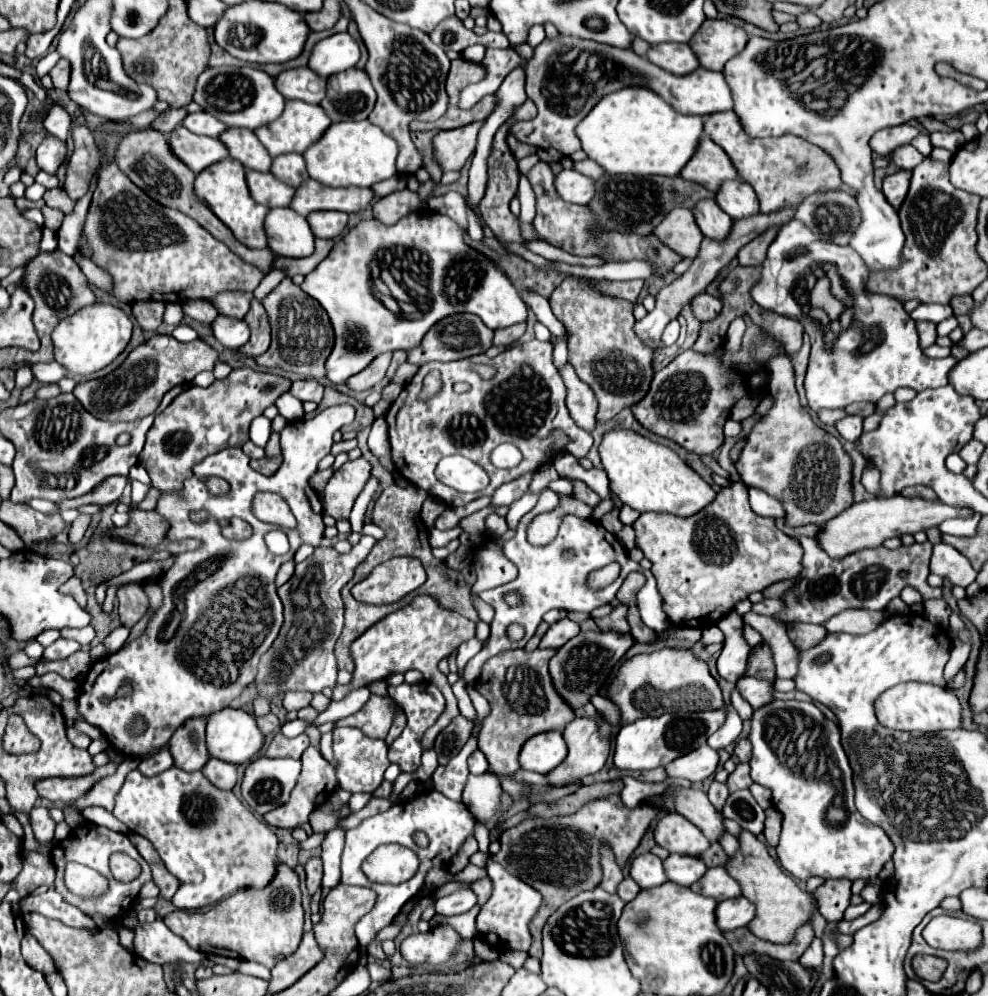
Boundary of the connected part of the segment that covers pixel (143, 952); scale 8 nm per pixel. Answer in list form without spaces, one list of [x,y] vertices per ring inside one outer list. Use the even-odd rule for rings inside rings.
[[[163,920],[137,924],[133,936],[135,954],[153,964],[187,964],[207,960],[207,954],[189,948],[181,938],[171,934]]]

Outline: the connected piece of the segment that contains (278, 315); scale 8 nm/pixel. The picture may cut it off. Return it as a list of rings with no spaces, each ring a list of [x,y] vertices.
[[[283,278],[271,294],[263,300],[263,306],[269,314],[271,326],[271,346],[265,354],[261,354],[255,362],[263,368],[291,368],[305,378],[323,380],[325,378],[325,358],[333,350],[333,328],[331,322],[317,300],[307,296],[299,286],[291,282],[291,278]]]

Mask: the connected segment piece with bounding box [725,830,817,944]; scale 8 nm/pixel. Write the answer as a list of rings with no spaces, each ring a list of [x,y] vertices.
[[[743,830],[739,836],[739,844],[739,852],[733,858],[729,858],[725,868],[741,884],[743,896],[757,906],[757,914],[749,922],[749,930],[761,940],[773,944],[791,944],[795,930],[799,930],[805,922],[813,920],[813,912],[817,906],[813,894],[803,892],[795,884],[795,880],[777,864],[777,860],[769,856],[767,846],[759,842],[755,834]]]

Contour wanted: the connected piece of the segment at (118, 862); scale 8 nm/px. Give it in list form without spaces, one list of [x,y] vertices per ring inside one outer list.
[[[115,852],[109,860],[109,868],[111,868],[111,874],[115,880],[119,882],[129,882],[129,880],[135,880],[141,872],[141,866],[131,860],[127,854],[119,854]]]

